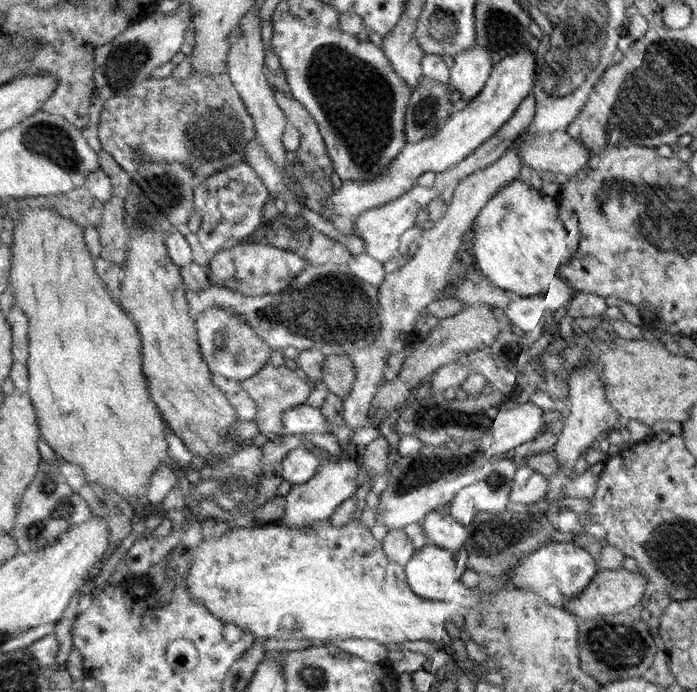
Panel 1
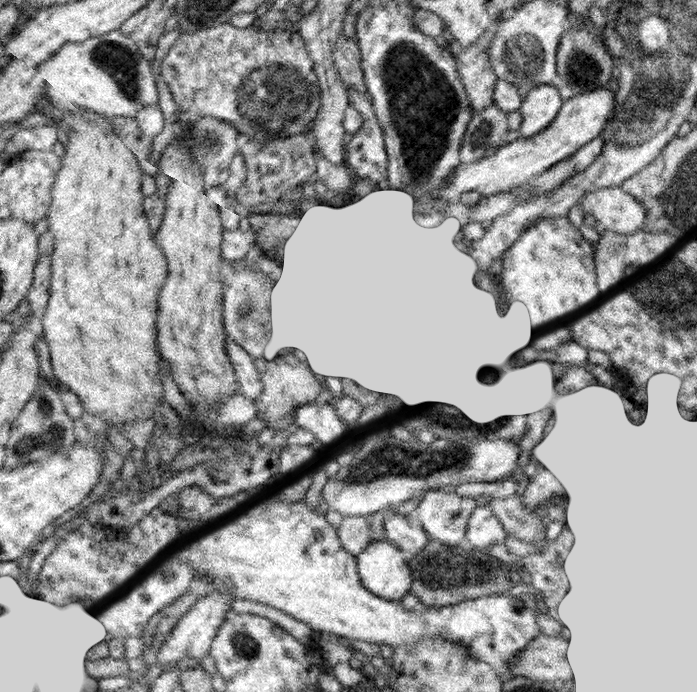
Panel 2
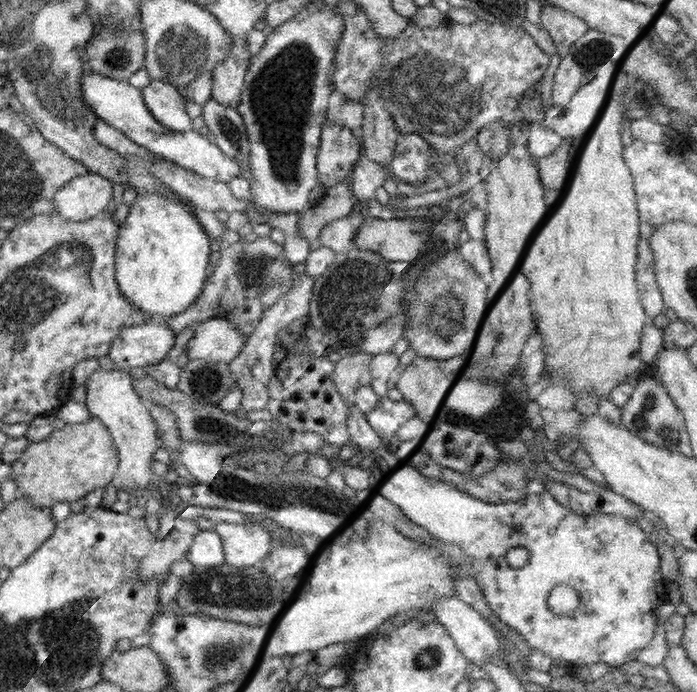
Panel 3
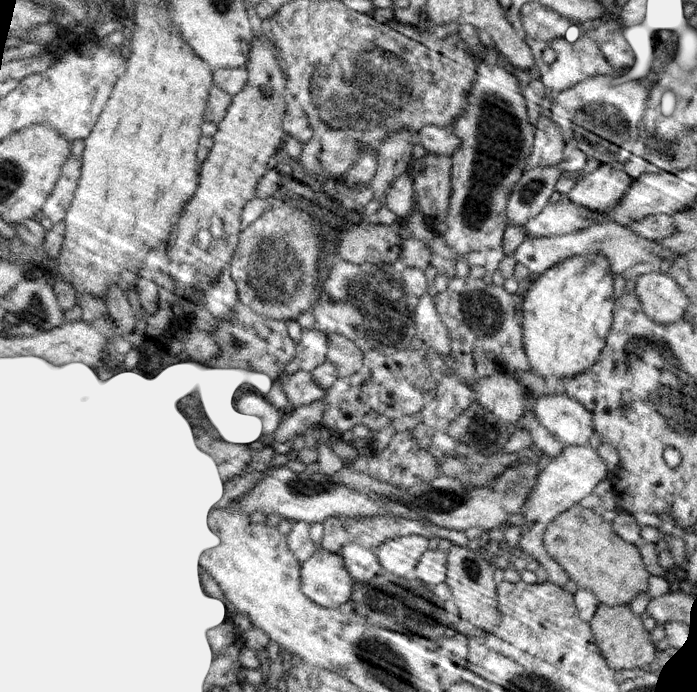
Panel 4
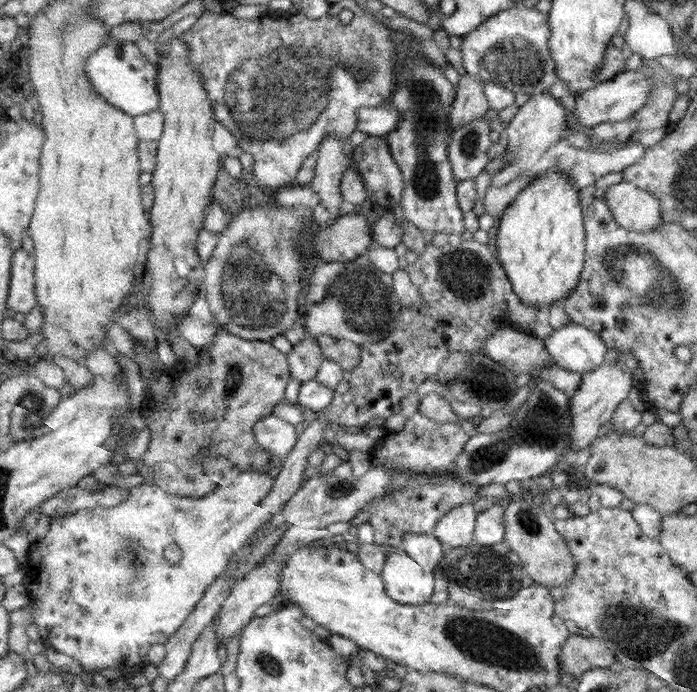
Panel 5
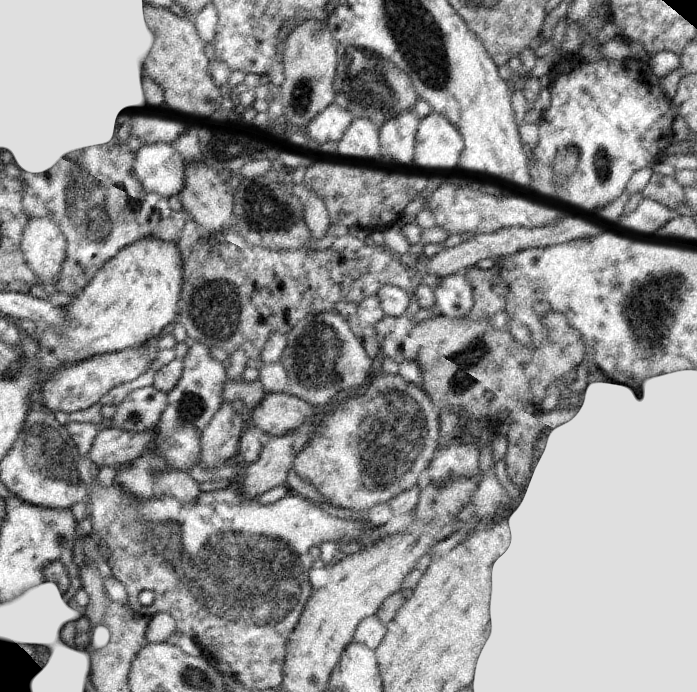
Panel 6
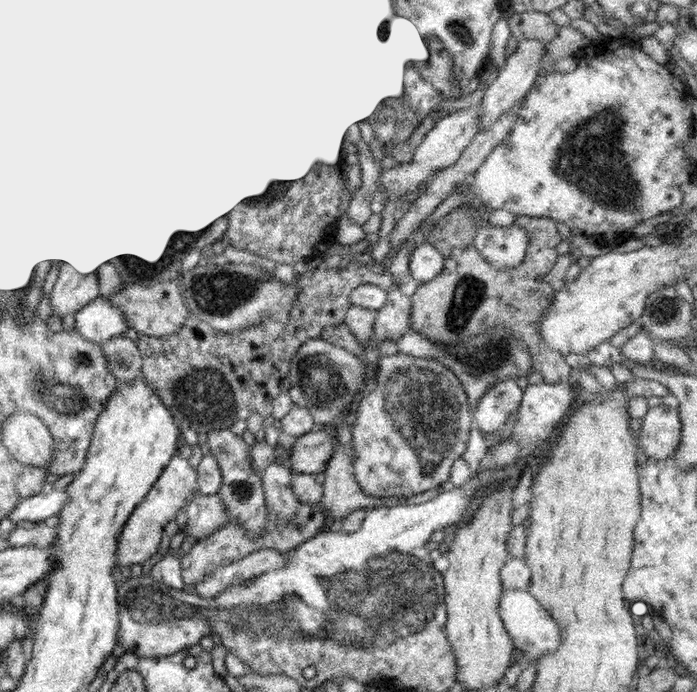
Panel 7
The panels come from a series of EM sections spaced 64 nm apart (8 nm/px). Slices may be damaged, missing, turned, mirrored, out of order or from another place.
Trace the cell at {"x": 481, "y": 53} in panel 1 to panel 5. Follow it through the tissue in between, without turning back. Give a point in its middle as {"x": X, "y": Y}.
{"x": 540, "y": 124}

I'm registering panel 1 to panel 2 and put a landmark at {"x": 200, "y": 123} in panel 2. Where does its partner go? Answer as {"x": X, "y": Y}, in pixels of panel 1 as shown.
{"x": 150, "y": 177}

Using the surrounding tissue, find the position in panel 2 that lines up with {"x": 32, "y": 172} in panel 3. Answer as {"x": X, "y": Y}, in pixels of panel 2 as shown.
{"x": 676, "y": 187}

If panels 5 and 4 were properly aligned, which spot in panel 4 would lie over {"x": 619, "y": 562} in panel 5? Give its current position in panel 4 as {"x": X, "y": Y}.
{"x": 550, "y": 637}

